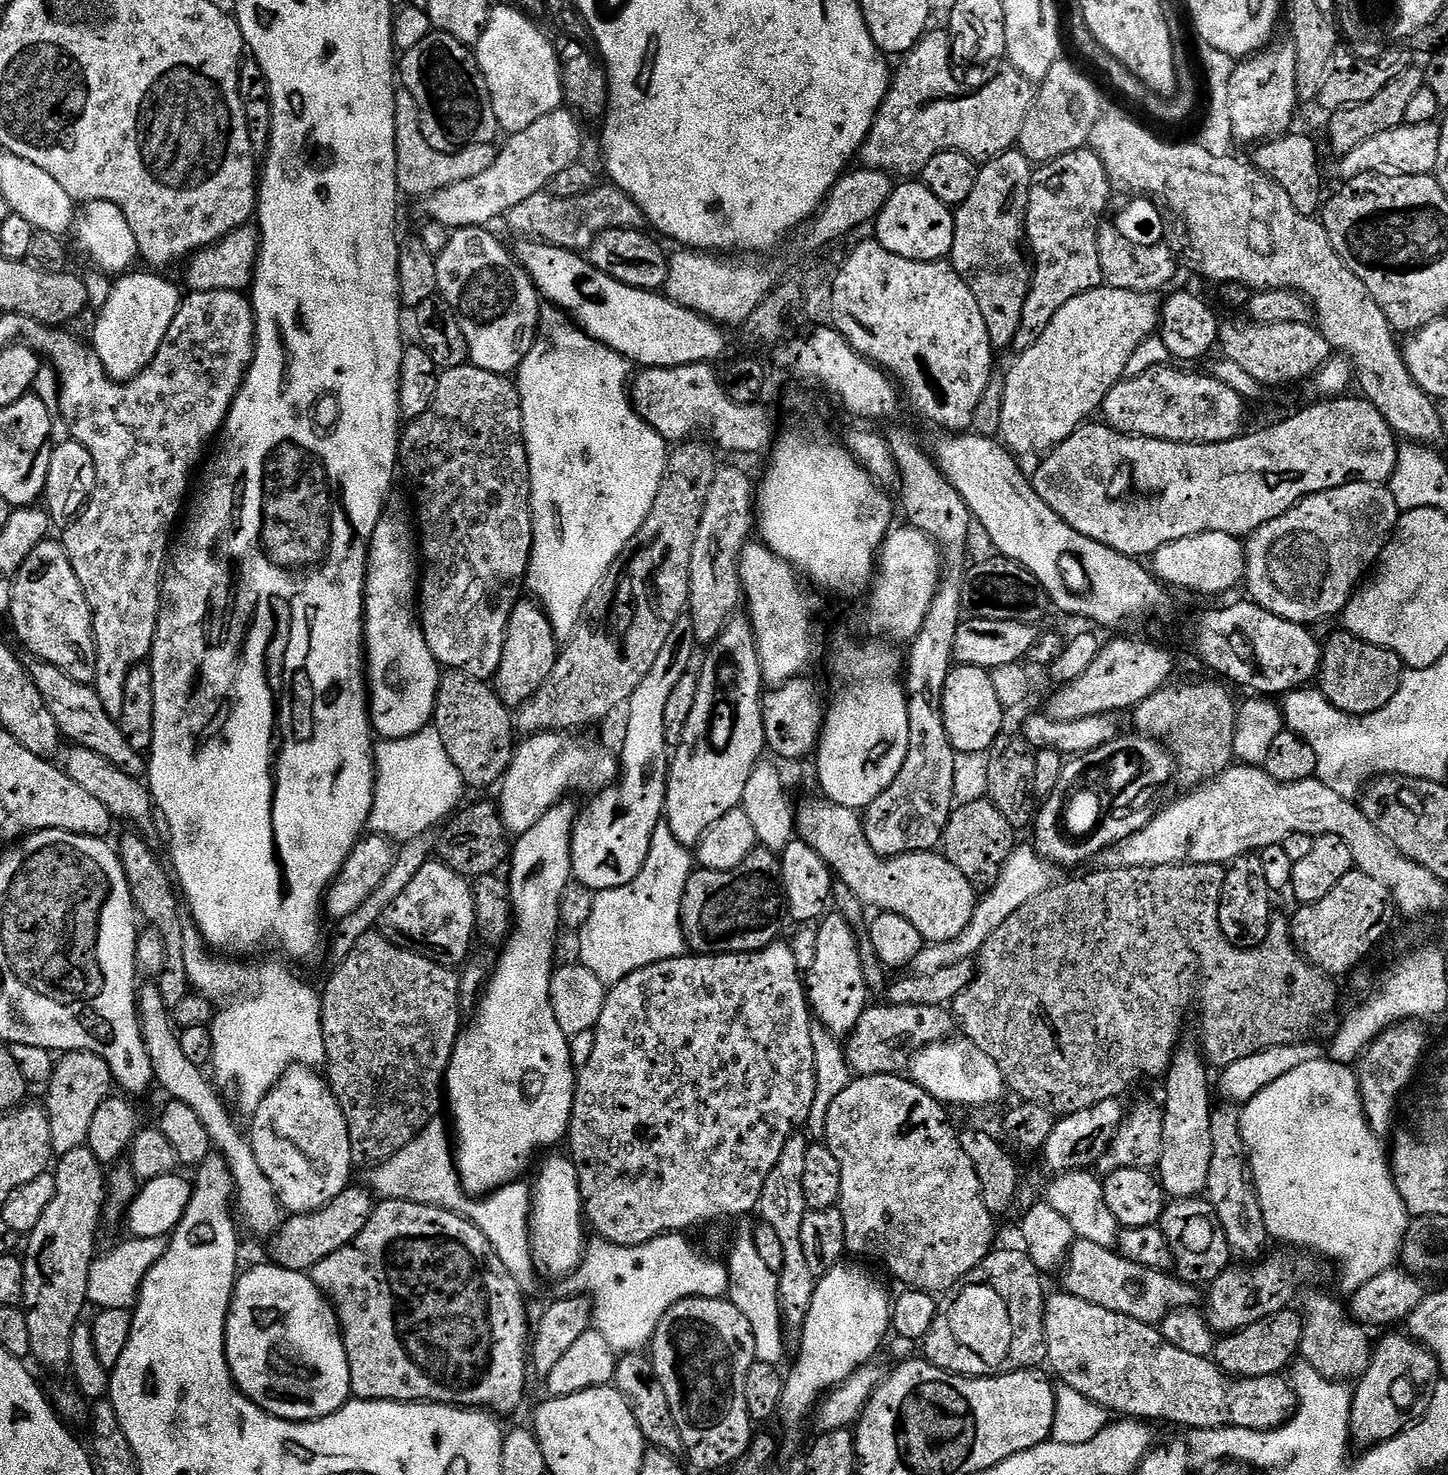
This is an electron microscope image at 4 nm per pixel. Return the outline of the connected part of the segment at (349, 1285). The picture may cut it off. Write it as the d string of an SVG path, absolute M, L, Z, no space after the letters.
M382 1200L373 1207L370 1222L362 1226L362 1234L354 1238L342 1250L334 1250L330 1258L322 1258L310 1270L312 1281L320 1291L332 1301L336 1316L340 1320L340 1330L344 1334L346 1358L350 1366L352 1396L357 1400L398 1400L401 1402L431 1402L451 1404L473 1410L512 1412L524 1400L524 1383L530 1372L530 1320L528 1308L524 1305L525 1289L521 1281L502 1266L502 1258L494 1250L489 1233L476 1224L471 1224L456 1212L447 1212L447 1207L426 1206L401 1200Z

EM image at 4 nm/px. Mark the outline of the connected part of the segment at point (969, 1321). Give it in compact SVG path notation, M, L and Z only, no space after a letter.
M1017 1248L989 1252L980 1267L967 1277L966 1283L955 1293L956 1301L948 1312L948 1321L944 1324L944 1320L938 1318L922 1341L922 1356L929 1364L953 1372L956 1376L1004 1376L1007 1372L1039 1369L1040 1363L1043 1365L1047 1361L1048 1339L1044 1333L1045 1277L1039 1266L1028 1257L1027 1251Z

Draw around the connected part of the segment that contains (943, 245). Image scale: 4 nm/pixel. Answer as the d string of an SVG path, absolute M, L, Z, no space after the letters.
M900 182L892 189L892 196L874 221L874 238L890 254L898 254L907 260L927 260L940 262L951 257L956 237L956 218L953 209L936 197L923 182Z

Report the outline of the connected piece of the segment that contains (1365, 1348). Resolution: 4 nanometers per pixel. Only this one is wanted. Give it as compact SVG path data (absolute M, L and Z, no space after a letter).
M1320 1296L1316 1300L1316 1316L1304 1316L1299 1355L1302 1360L1304 1356L1303 1363L1307 1367L1318 1370L1318 1374L1327 1380L1356 1382L1372 1364L1374 1340L1367 1334L1361 1325L1350 1318L1349 1309L1345 1305L1343 1308L1332 1296Z

